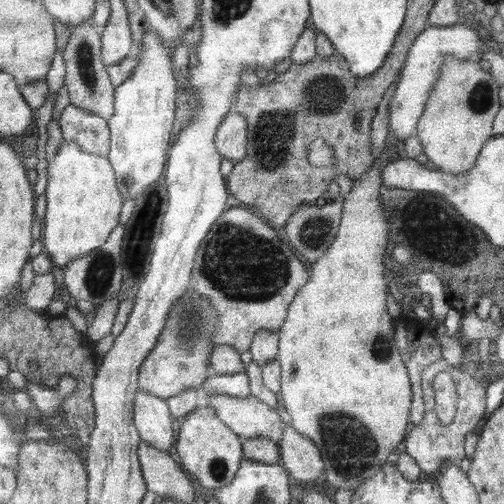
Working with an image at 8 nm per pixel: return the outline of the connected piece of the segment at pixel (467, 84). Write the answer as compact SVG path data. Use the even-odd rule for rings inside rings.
M454 55L444 57L440 75L415 131L431 167L454 174L467 173L474 167L484 142L494 136L492 121L501 107L499 90L496 79L482 69L478 60L460 60Z

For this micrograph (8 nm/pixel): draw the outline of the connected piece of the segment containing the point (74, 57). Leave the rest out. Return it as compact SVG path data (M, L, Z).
M92 22L73 27L72 39L64 50L66 66L68 66L67 88L71 102L93 113L110 120L116 114L116 85L108 72L108 65L103 57L102 29Z

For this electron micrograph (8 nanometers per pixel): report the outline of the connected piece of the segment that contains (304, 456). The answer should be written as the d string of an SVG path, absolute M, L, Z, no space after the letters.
M284 424L280 439L280 458L287 474L303 482L315 481L324 473L324 462L318 447L302 436L292 425Z

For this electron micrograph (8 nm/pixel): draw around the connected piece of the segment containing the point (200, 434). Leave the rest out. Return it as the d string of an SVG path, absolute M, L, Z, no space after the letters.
M208 406L196 408L188 414L186 422L181 423L177 449L188 473L196 477L203 489L219 489L232 483L242 461L242 446L238 434L232 432L232 429L220 420L219 414Z

